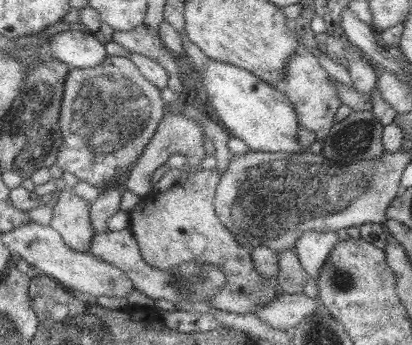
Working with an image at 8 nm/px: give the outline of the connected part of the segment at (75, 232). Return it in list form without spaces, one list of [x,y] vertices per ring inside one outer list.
[[[68,189],[58,192],[52,203],[54,215],[50,227],[62,236],[66,245],[79,252],[89,252],[96,235],[91,225],[90,206],[90,203]]]

